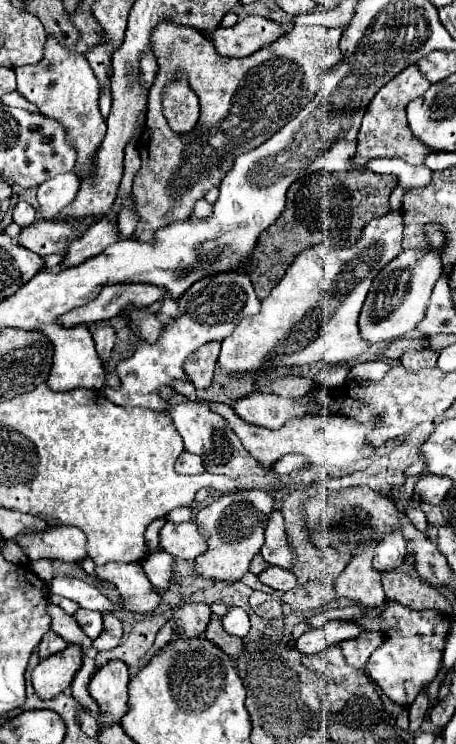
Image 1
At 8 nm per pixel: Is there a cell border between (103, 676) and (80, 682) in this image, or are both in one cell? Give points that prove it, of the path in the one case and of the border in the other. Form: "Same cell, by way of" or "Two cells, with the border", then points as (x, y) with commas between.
Two cells, with the border (97, 668), (94, 671), (94, 674), (92, 675), (90, 682), (88, 683), (88, 693), (99, 703), (98, 717)

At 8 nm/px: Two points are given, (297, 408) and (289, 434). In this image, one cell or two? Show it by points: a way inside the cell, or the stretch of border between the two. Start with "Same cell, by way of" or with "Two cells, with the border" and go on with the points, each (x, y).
Two cells, with the border (232, 406), (234, 411), (246, 423), (271, 430), (281, 429), (286, 424), (286, 421), (289, 421), (292, 417), (308, 416)

